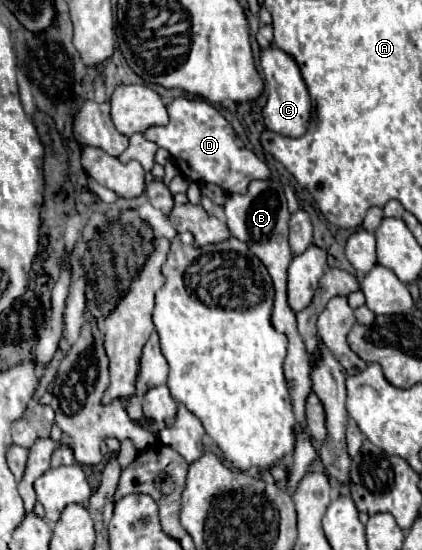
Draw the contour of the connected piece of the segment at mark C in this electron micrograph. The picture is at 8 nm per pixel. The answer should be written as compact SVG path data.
M267 46L267 48L261 48L259 60L261 60L261 70L265 74L267 90L269 90L269 98L263 108L265 126L283 136L301 136L307 130L307 122L311 116L311 100L309 100L305 80L299 72L299 66L295 64L295 58L277 46Z

